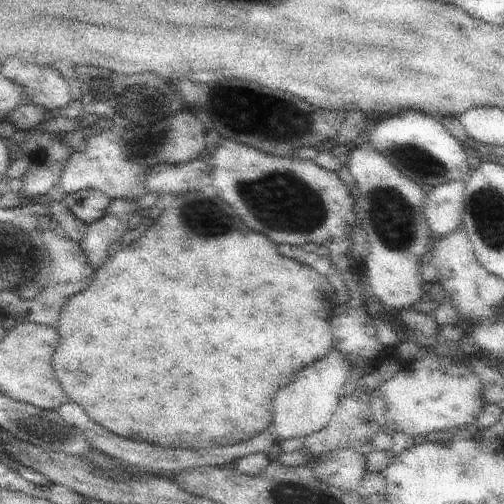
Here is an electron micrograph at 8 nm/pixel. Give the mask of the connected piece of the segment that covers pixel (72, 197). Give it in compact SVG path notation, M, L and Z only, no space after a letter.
M86 189L77 193L70 193L62 201L64 204L87 225L100 220L112 204L113 198L108 193L98 189Z

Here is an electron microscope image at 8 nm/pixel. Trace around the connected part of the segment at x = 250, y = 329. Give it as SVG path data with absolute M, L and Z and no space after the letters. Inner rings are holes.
M215 189L209 190L210 192L216 192L216 194L214 194L214 196L206 196L204 192L188 191L187 193L177 195L178 198L174 200L174 204L168 206L168 208L160 214L160 218L152 221L154 222L152 226L148 224L147 228L150 228L150 230L148 230L140 240L125 245L118 254L111 252L108 260L95 272L95 279L90 283L90 286L87 286L86 290L70 298L66 306L61 310L61 317L59 325L57 326L58 334L60 334L60 346L55 350L55 355L53 356L53 367L58 382L68 399L82 406L82 408L86 410L86 414L88 414L96 424L103 426L106 430L110 430L112 434L117 434L118 436L126 437L133 441L144 441L153 445L160 445L164 448L179 447L182 449L198 450L204 450L210 447L227 447L228 445L235 445L236 443L248 440L272 426L274 420L273 400L278 390L294 382L299 370L302 370L306 365L313 363L315 360L326 356L335 348L335 336L330 321L332 316L336 313L338 304L336 302L337 296L329 280L324 275L321 275L315 268L312 268L312 266L298 262L296 259L282 256L282 254L278 252L278 246L274 246L274 242L270 242L270 238L266 238L264 234L258 234L258 232L254 232L254 230L248 228L238 214L230 208L230 204L224 202L224 200L218 196L218 191Z

